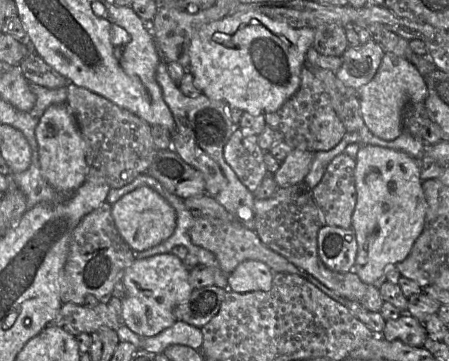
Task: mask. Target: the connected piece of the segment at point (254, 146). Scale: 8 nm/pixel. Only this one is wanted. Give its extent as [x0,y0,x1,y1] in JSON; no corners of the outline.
[224,126,268,192]

